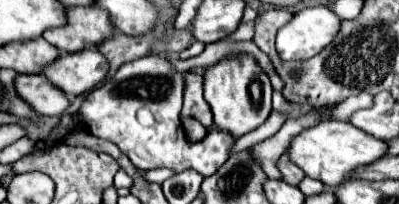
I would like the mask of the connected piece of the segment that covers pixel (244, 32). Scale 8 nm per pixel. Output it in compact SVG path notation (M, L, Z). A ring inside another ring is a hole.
M254 19L248 23L241 23L238 30L232 34L232 40L236 40L236 42L251 41L254 36L256 20L257 19Z

